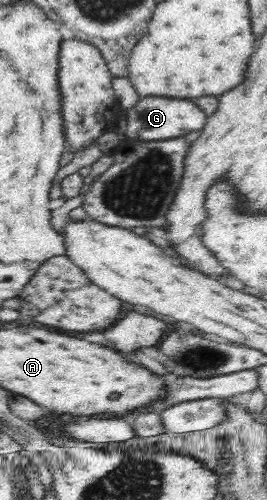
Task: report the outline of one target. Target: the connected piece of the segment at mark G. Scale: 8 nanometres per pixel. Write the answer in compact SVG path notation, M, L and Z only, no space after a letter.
M146 96L126 109L127 138L141 138L143 141L161 141L179 138L191 130L201 130L207 122L207 116L201 108L197 108L191 100L175 100L163 96Z

